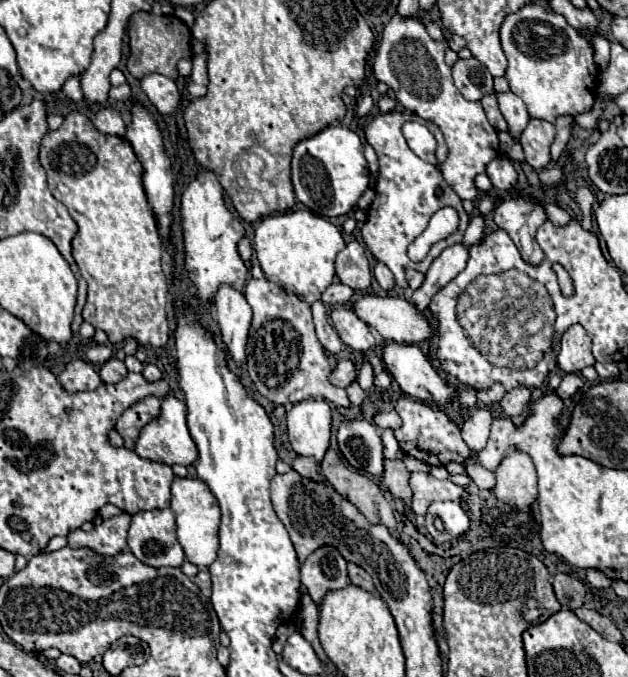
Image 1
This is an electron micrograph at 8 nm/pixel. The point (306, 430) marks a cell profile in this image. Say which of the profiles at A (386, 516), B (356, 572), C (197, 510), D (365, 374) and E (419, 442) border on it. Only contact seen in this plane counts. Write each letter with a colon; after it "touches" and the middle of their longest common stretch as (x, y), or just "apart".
A: touches (324, 455)
B: apart
C: apart
D: apart
E: apart

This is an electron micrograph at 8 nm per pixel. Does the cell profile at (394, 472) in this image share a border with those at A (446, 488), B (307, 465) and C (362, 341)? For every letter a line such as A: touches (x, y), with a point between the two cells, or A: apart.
A: touches (410, 488)
B: apart
C: apart

